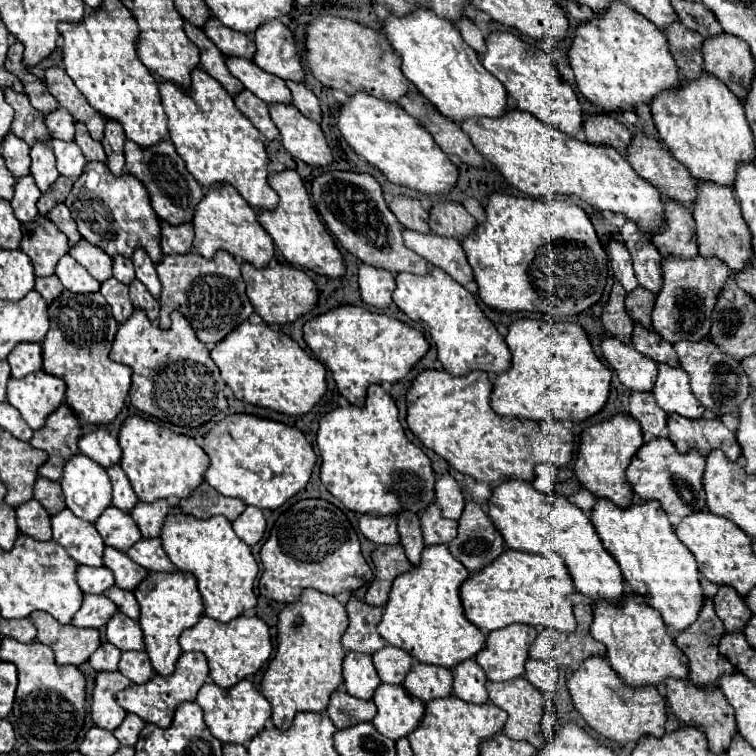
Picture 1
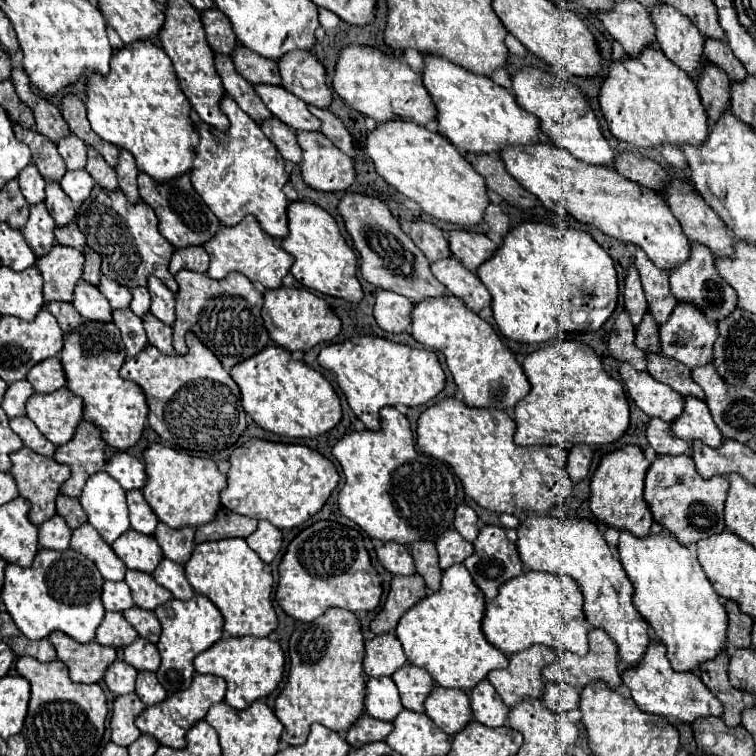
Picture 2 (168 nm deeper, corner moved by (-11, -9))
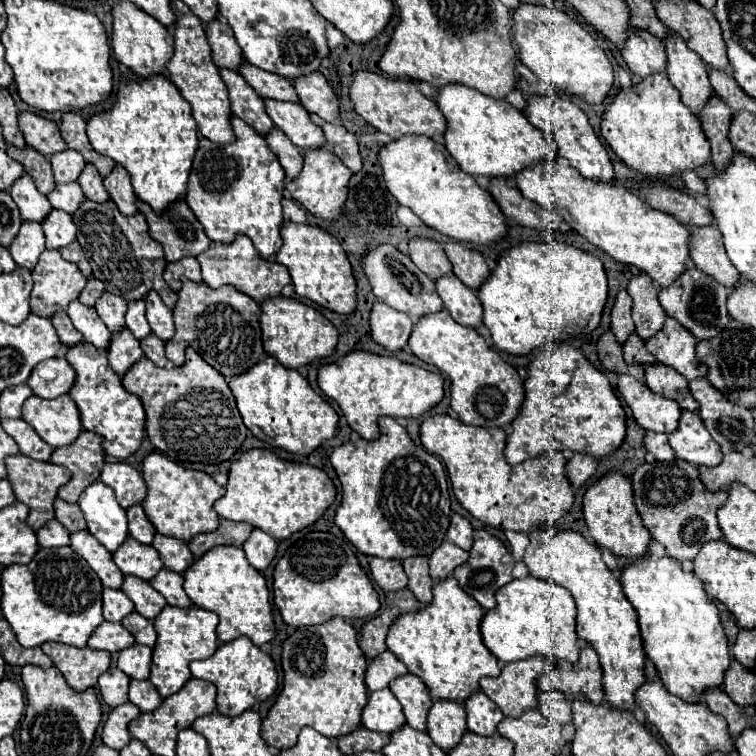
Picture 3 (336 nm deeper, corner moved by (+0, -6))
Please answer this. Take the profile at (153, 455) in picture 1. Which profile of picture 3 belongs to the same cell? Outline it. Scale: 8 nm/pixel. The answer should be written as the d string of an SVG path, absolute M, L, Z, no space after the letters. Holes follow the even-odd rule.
M152 452L144 458L142 476L148 486L148 496L142 502L142 508L148 520L154 524L156 532L178 538L182 542L190 542L194 536L214 532L218 528L220 516L214 512L214 502L224 496L224 488L218 486L212 476L188 470L158 452Z

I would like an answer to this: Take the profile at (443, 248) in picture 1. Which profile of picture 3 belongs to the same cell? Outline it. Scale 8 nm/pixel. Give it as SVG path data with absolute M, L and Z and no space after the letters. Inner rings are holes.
M454 274L440 278L440 282L436 282L436 290L444 300L446 310L458 324L474 330L482 324L482 304L476 292L464 286Z

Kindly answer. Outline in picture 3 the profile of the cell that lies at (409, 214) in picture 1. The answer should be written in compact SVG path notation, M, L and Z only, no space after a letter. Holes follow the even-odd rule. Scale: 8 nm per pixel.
M412 238L408 242L408 248L410 248L410 260L434 282L442 276L452 274L452 264L448 262L448 258L438 242Z

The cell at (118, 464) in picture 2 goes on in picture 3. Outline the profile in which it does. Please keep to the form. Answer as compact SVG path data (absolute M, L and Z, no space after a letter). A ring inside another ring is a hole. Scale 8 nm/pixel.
M124 462L104 464L100 480L114 490L116 500L124 510L134 504L140 504L148 492L140 472Z

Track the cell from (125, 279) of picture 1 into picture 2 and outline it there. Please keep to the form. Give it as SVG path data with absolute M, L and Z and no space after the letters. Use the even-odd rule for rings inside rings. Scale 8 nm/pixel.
M137 287L137 289L131 289L133 293L133 301L131 301L131 309L143 317L143 313L147 313L149 305L151 305L151 299L149 299L149 291L145 287Z

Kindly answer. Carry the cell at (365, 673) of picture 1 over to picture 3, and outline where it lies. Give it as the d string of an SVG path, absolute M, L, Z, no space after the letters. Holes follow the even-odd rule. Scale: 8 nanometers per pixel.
M378 690L368 696L368 704L362 712L362 724L368 730L392 734L406 724L406 718L396 696L390 690Z

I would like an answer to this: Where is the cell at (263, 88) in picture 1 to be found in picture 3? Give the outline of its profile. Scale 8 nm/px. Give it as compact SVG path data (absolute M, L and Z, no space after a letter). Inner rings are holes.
M264 100L264 104L276 128L280 128L298 148L318 150L326 146L326 138L322 130L316 124L312 124L304 106L292 102L284 104L284 102L268 102L268 100Z

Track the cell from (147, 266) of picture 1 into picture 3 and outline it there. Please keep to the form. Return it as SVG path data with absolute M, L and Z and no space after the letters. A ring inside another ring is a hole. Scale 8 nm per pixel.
M152 292L146 296L146 318L148 324L152 328L152 332L168 342L174 336L174 318L172 318L172 310L162 302L162 298Z

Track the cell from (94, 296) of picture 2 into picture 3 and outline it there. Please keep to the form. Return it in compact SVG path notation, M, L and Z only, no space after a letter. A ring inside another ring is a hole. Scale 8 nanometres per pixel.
M80 300L72 302L72 306L68 306L68 316L74 324L74 328L78 332L82 332L84 340L94 344L96 348L108 348L110 346L110 336L108 328L104 326L104 322L100 322L100 316L96 314L94 308L88 308L84 304L80 304Z

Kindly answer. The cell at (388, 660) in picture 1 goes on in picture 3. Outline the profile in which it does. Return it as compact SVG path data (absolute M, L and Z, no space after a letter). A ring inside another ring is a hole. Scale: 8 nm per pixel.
M406 674L404 678L396 678L396 682L392 682L390 690L402 704L406 724L412 726L414 730L426 732L426 716L432 706L432 698L430 698L426 686L420 682L420 678Z

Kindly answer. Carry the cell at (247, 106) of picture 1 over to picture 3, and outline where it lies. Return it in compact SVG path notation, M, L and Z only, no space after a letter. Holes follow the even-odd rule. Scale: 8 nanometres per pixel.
M276 128L266 136L266 142L272 148L272 152L278 156L286 176L290 180L294 180L304 166L302 150L296 150L296 146L292 146L292 142L288 142L288 138L284 138L282 130L276 130Z

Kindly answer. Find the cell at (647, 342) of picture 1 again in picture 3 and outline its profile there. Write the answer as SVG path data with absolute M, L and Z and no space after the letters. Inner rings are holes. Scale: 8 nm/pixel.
M652 364L644 366L646 370L646 384L654 394L660 394L664 398L676 400L682 410L698 410L698 402L692 398L688 390L688 380L680 378L676 370L668 370L664 364Z

